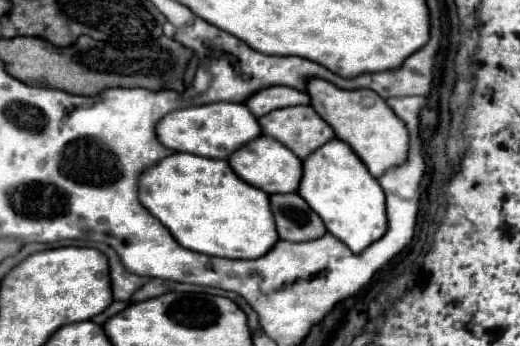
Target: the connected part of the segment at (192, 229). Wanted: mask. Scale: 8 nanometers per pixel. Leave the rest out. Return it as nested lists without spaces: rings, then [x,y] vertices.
[[[173,152],[139,176],[139,202],[161,220],[173,238],[187,250],[219,258],[259,258],[267,254],[279,240],[273,226],[273,214],[269,210],[269,196],[241,180],[225,160],[201,158],[195,154]]]

